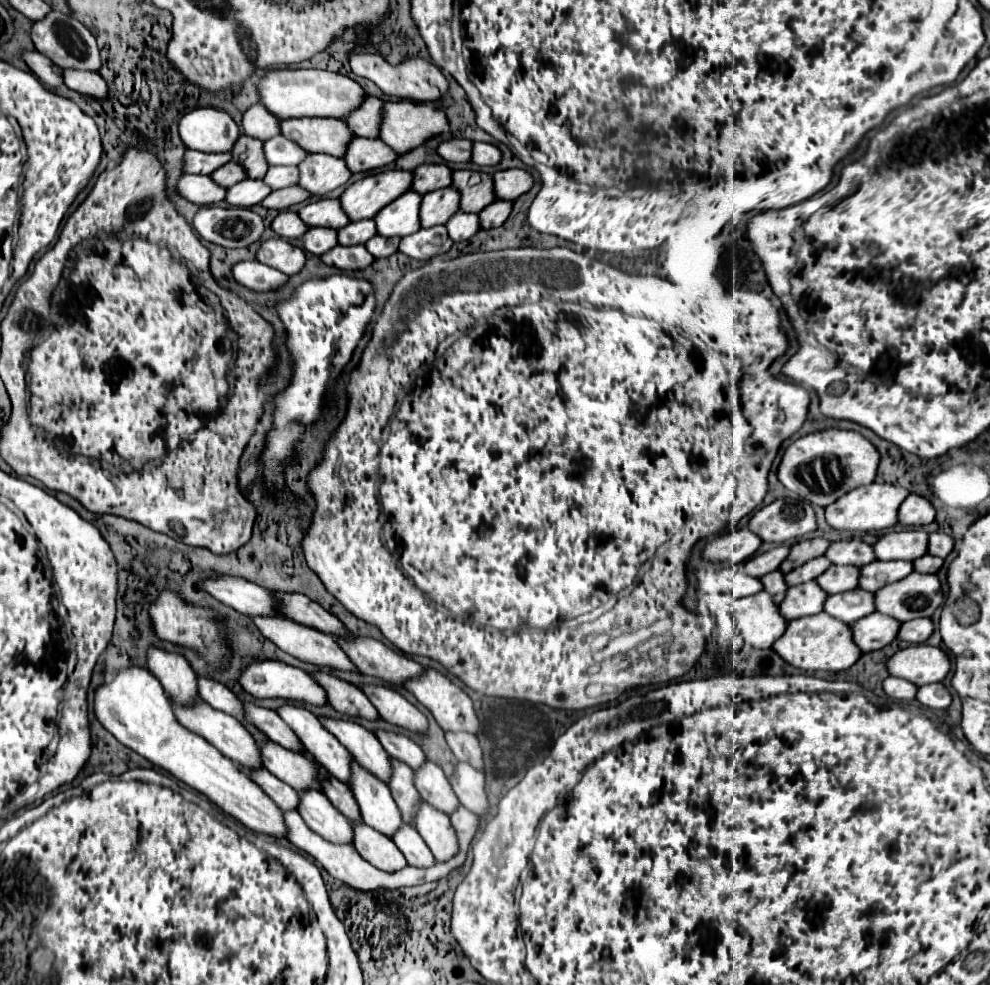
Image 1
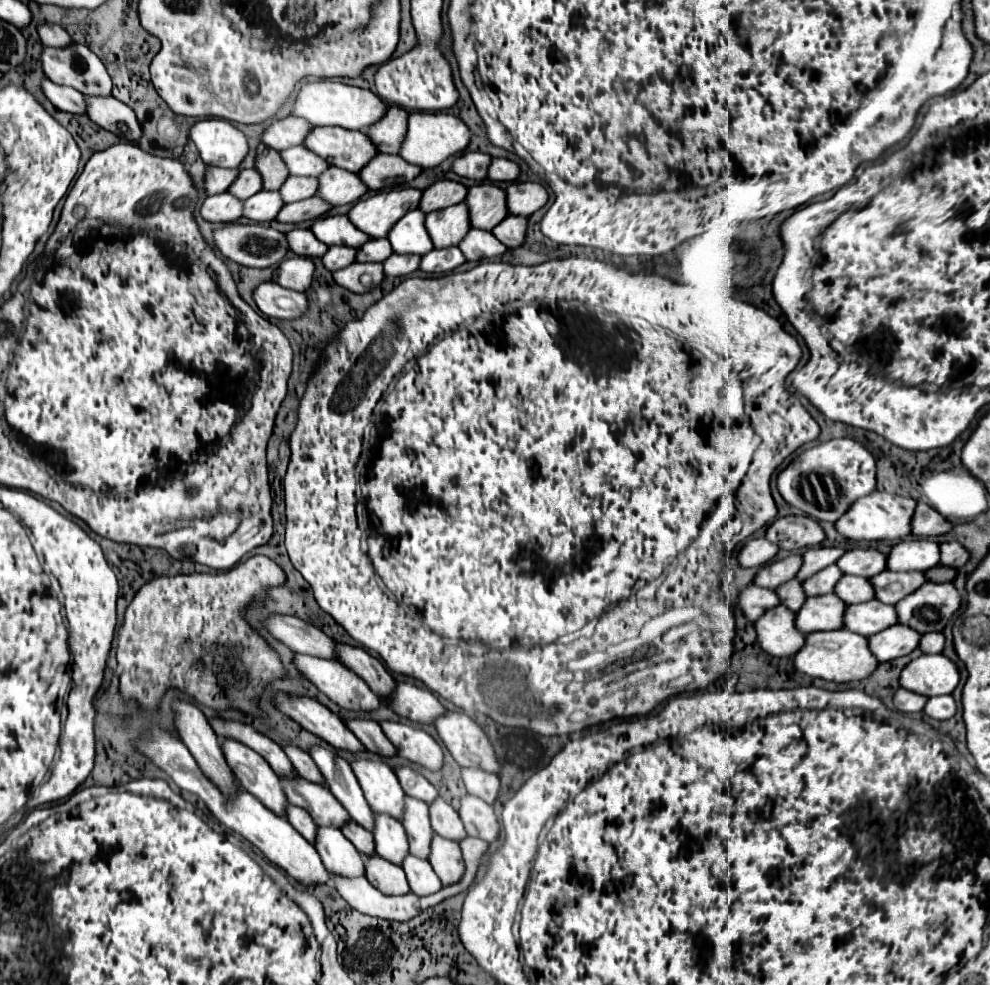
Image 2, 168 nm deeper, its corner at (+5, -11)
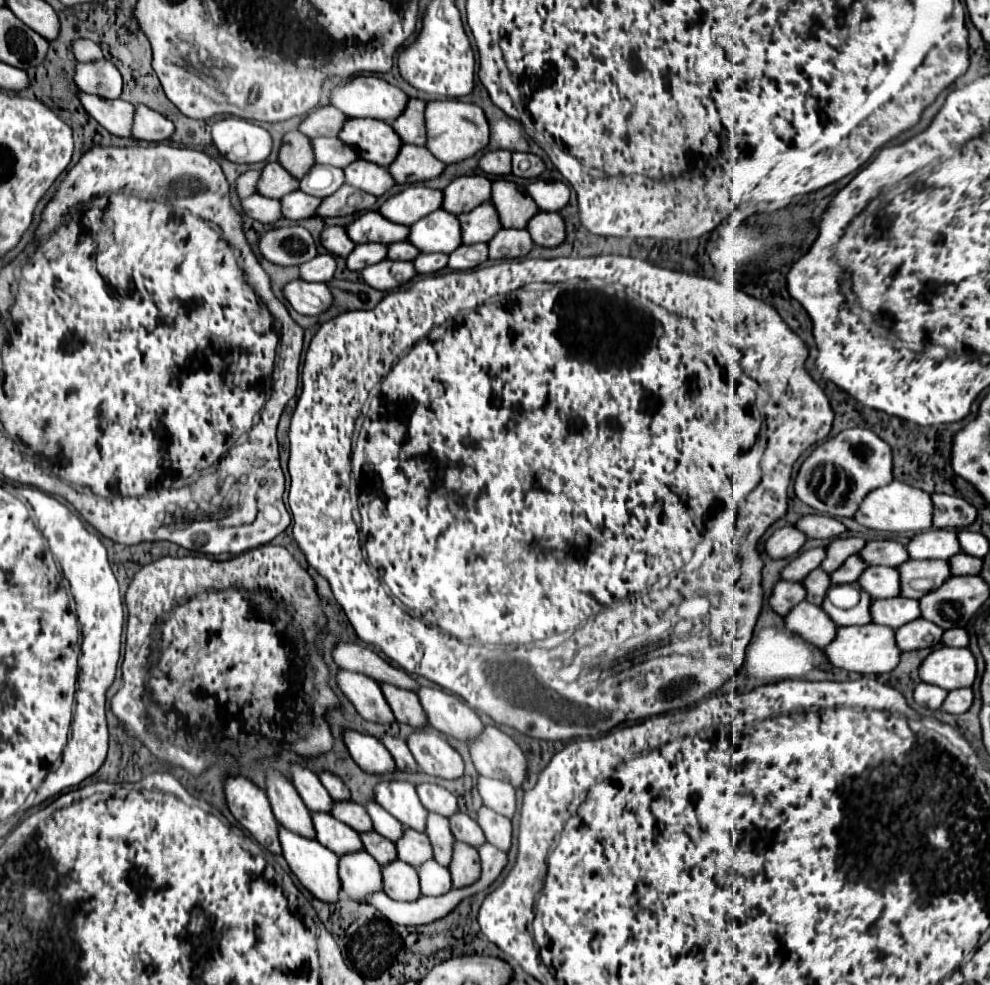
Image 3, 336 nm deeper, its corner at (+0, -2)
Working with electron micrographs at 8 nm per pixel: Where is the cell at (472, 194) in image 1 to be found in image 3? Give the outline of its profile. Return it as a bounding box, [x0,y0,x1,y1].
[491,180,539,228]

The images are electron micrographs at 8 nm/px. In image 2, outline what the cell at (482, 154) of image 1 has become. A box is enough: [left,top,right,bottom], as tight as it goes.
[488,159,518,181]

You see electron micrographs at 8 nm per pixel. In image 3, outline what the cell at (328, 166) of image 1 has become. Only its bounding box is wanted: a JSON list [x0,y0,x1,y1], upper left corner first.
[345,160,395,196]

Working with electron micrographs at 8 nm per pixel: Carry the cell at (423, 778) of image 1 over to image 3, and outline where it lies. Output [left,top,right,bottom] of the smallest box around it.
[451,812,485,848]

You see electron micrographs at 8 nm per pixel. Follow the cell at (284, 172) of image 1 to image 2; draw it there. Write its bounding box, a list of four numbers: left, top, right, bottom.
[278,177,318,203]

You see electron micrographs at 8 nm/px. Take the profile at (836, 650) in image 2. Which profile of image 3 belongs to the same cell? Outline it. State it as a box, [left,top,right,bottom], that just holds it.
[823,622,901,674]

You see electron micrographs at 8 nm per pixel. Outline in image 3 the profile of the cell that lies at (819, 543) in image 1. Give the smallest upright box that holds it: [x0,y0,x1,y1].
[821,538,867,574]

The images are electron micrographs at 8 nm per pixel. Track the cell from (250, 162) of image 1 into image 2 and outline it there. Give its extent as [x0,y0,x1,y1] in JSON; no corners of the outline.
[254,145,288,191]

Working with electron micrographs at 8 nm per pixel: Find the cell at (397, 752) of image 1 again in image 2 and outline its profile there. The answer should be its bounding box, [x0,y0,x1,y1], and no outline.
[396,765,438,803]

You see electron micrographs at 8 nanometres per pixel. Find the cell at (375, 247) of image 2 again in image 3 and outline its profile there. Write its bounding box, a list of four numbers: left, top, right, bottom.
[389,242,421,262]

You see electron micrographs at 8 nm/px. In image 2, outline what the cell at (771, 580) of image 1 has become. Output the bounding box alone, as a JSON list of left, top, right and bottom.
[774,579,806,611]

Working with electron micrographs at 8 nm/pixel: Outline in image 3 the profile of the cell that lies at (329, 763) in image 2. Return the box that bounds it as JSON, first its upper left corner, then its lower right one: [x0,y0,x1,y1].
[365,802,405,842]

